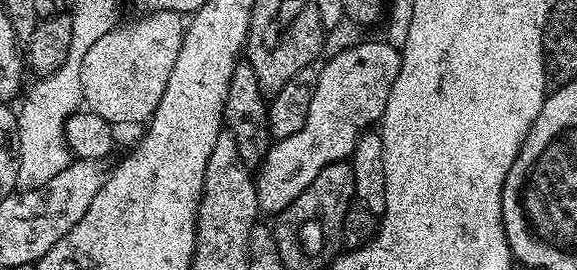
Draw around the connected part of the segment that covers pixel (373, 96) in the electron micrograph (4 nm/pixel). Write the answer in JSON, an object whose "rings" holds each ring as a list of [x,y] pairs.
{"rings":[[[385,39],[359,41],[336,57],[322,62],[323,70],[313,91],[313,103],[309,103],[309,115],[305,127],[297,135],[280,137],[271,146],[263,162],[254,174],[255,191],[260,210],[264,214],[279,214],[289,207],[317,175],[329,163],[350,158],[359,136],[374,123],[382,122],[385,103],[389,103],[389,91],[393,91],[393,79],[401,71],[402,52],[394,49]]]}

